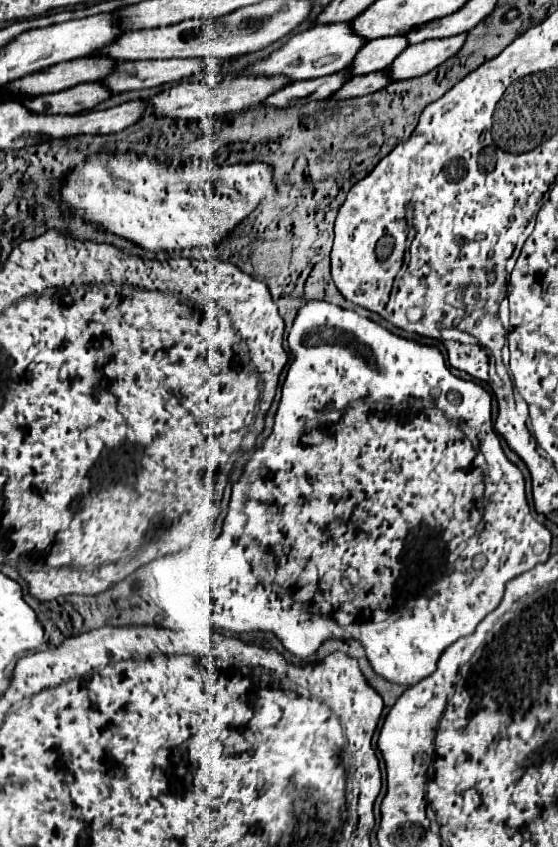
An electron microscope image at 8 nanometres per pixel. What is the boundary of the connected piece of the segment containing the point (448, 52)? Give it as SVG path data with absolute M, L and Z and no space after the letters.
M467 33L455 35L451 39L433 39L427 43L409 45L403 51L403 55L399 55L399 59L395 59L387 67L389 79L403 81L403 79L413 79L413 77L429 73L431 69L435 69L437 65L447 61L451 55L455 55L455 51L459 51L465 35Z

